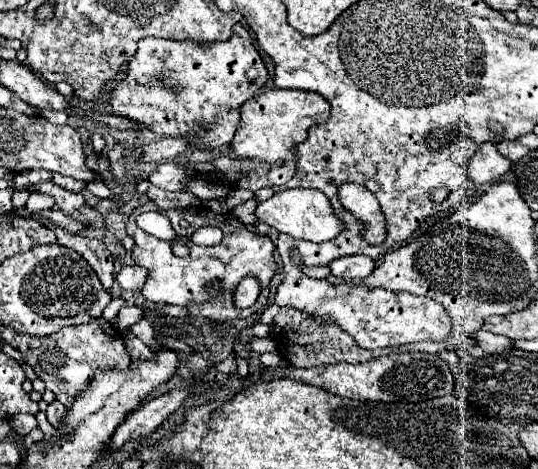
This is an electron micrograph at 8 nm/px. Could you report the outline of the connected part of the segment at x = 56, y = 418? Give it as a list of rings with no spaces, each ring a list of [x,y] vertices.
[[[59,400],[51,402],[47,406],[47,420],[51,422],[51,426],[59,426],[65,420],[65,412],[67,412],[67,408]]]

